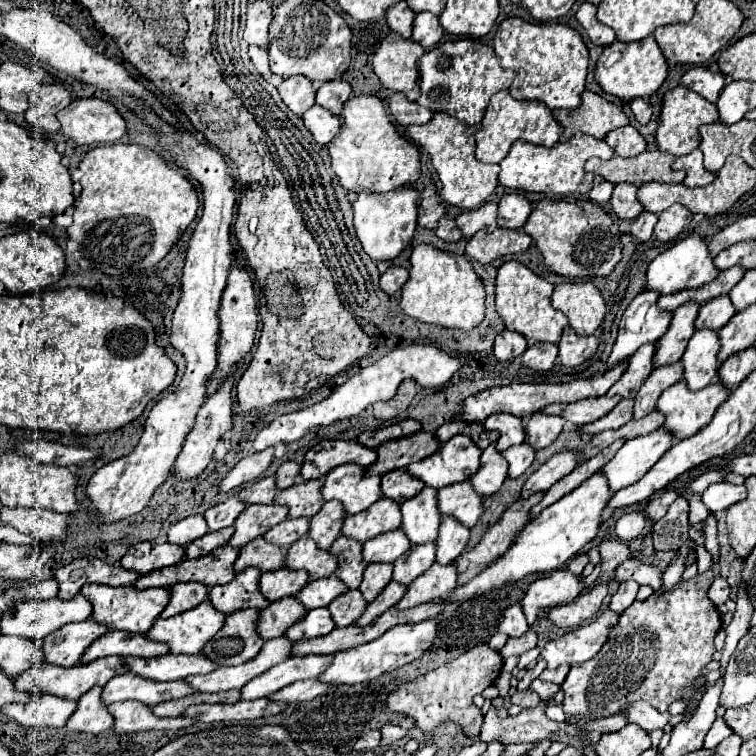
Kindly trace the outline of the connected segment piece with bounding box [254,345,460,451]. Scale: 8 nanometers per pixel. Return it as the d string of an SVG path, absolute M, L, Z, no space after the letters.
M402 345L402 347L396 347L394 351L384 355L380 361L376 361L374 365L368 365L360 373L352 375L344 385L340 385L324 401L274 419L268 427L264 427L256 435L254 451L264 451L266 447L274 447L276 443L294 443L316 427L326 427L326 425L332 425L332 423L342 421L342 419L352 419L352 417L360 415L368 405L392 399L396 395L398 385L406 377L412 377L418 385L422 385L426 389L442 387L458 371L458 367L460 367L460 363L458 363L456 357L450 357L450 355L446 355L444 351L440 351L432 345Z

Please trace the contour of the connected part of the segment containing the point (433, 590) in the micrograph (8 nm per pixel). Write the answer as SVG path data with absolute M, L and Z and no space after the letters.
M434 563L422 577L408 585L406 597L396 605L396 609L410 609L426 601L436 601L450 595L456 589L456 565L438 565Z

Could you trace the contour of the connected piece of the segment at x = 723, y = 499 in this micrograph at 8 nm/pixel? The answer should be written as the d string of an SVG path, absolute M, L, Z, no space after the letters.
M728 481L722 483L714 483L710 485L704 493L702 493L702 501L708 507L708 511L718 513L718 511L726 511L730 505L746 499L746 487L744 485L732 485Z

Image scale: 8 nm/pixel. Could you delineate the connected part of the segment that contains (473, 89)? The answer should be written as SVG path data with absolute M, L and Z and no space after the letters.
M472 39L448 41L432 51L424 53L418 64L420 77L420 99L410 103L402 93L394 93L390 99L390 111L398 125L408 127L412 123L428 123L432 113L446 113L460 119L466 125L478 125L484 117L488 101L494 93L508 89L514 79L512 69L502 69L492 47Z

